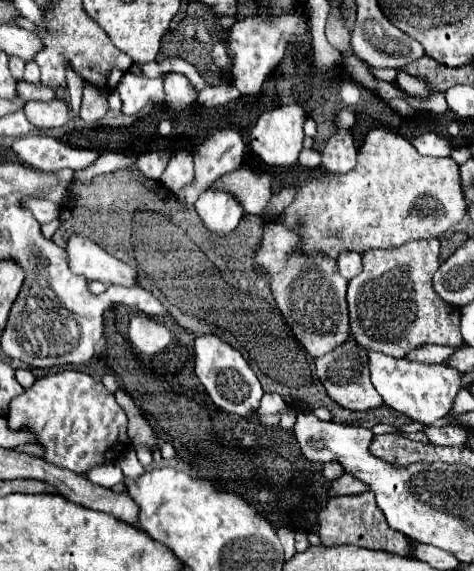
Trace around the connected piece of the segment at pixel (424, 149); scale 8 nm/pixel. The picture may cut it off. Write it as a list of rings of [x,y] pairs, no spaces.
[[[433,132],[421,134],[421,136],[413,142],[413,146],[415,146],[421,154],[425,154],[425,156],[449,156],[449,152],[451,152],[451,144],[449,144],[447,140],[443,140],[443,138],[439,138],[439,136],[433,134]]]

